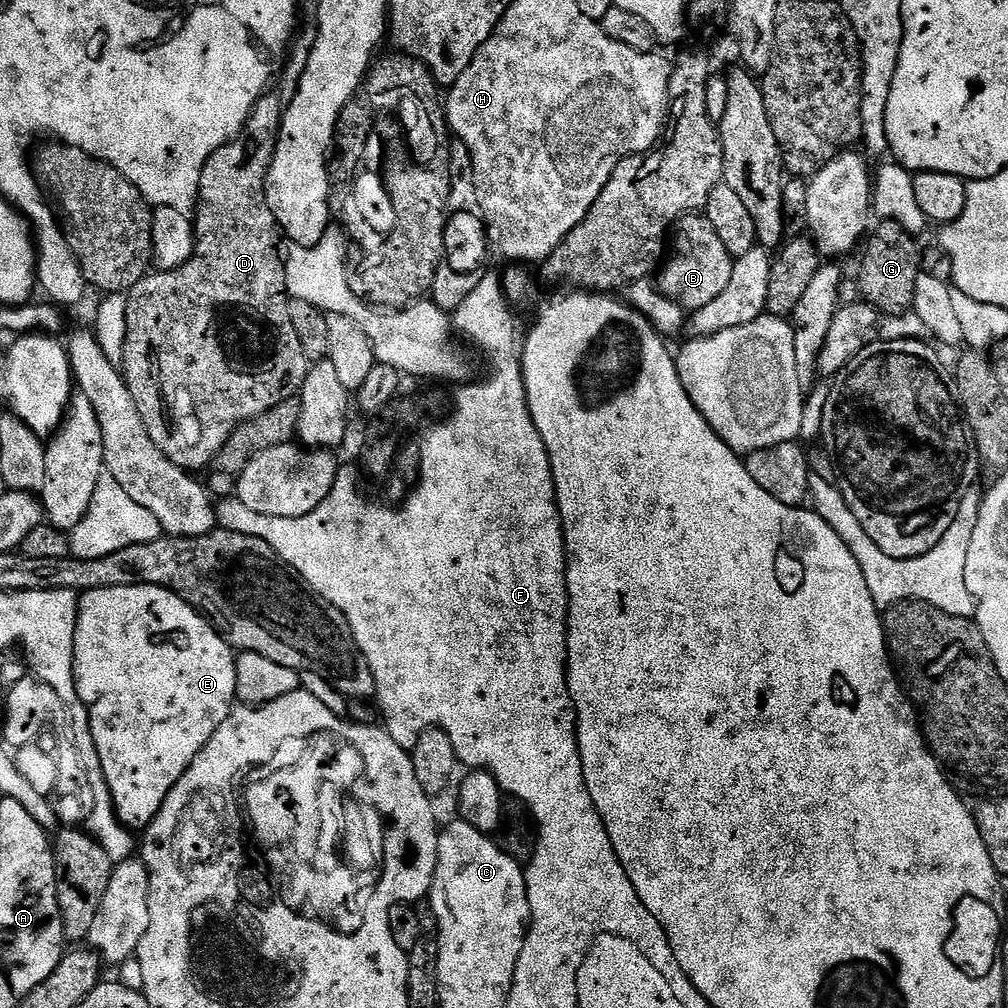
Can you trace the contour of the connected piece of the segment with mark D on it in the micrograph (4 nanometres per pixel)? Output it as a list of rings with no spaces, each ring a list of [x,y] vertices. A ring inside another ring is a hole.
[[[273,90],[265,91],[260,101],[254,106],[250,118],[244,124],[236,137],[226,142],[206,162],[202,170],[200,183],[200,197],[196,199],[194,225],[196,236],[195,252],[178,269],[168,271],[153,271],[143,276],[136,285],[126,293],[128,305],[126,306],[126,346],[124,347],[124,362],[122,371],[124,379],[128,381],[128,389],[134,398],[134,406],[138,406],[138,414],[142,414],[142,422],[146,426],[146,434],[150,434],[150,442],[174,462],[174,466],[183,468],[189,474],[199,473],[199,468],[211,465],[220,452],[220,445],[227,442],[234,434],[239,424],[258,418],[258,414],[266,414],[274,406],[282,402],[299,397],[303,388],[310,361],[308,355],[302,350],[302,342],[298,342],[298,334],[294,331],[294,322],[290,322],[290,297],[286,284],[286,270],[282,255],[282,233],[280,225],[274,218],[274,210],[270,210],[268,201],[268,171],[274,158],[274,150],[278,146],[280,127],[284,121],[285,101]]]

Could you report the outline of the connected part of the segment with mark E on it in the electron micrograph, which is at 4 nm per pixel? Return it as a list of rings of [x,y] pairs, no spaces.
[[[114,586],[99,588],[83,593],[79,597],[76,609],[76,633],[74,634],[74,679],[78,698],[88,707],[88,721],[94,738],[94,746],[98,750],[98,758],[102,762],[102,774],[106,774],[106,782],[110,786],[112,804],[116,807],[116,817],[129,830],[143,830],[148,823],[162,810],[162,802],[170,790],[186,774],[190,762],[210,742],[214,730],[222,726],[222,722],[230,714],[237,703],[236,698],[236,657],[237,653],[223,638],[216,633],[216,627],[204,617],[194,606],[190,606],[178,594],[166,590],[162,586]]]

